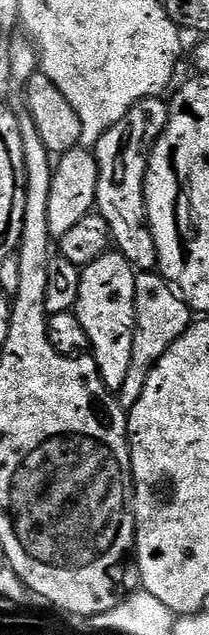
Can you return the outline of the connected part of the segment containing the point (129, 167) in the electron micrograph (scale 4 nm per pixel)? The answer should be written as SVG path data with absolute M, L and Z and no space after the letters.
M162 97L146 98L125 116L93 148L99 161L99 180L95 204L97 212L105 220L110 241L114 249L124 254L131 265L139 272L151 272L159 265L157 244L153 240L151 225L147 222L147 205L145 204L145 176L157 140L165 132L169 120L170 105Z

